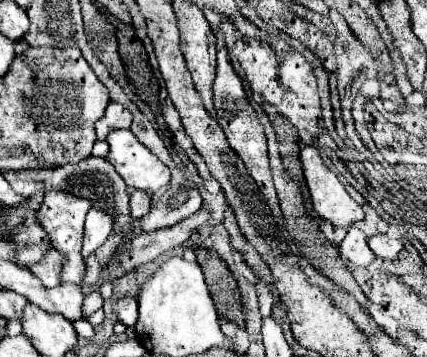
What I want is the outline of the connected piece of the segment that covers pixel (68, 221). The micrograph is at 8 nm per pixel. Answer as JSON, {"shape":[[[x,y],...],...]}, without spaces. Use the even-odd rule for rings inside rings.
{"shape":[[[47,192],[45,200],[39,210],[39,222],[43,224],[45,232],[51,238],[51,246],[59,250],[65,258],[63,272],[61,272],[61,282],[81,282],[85,274],[85,262],[81,256],[81,242],[83,242],[83,222],[85,214],[91,208],[91,200],[85,200],[81,196],[71,196],[71,192]]]}

